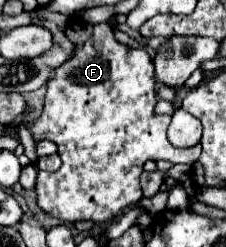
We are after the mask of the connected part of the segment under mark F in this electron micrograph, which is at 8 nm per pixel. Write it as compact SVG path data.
M105 24L93 26L93 36L77 48L75 60L63 64L55 72L55 80L49 80L43 114L33 122L31 136L35 142L51 140L57 144L57 154L63 164L53 174L39 170L37 174L37 204L45 214L59 218L65 224L75 220L93 220L97 224L107 224L117 212L137 204L141 200L139 176L147 160L167 160L173 164L193 164L198 160L202 148L200 143L185 150L169 144L165 130L171 116L155 114L157 92L153 62L145 50L133 50L119 44Z

